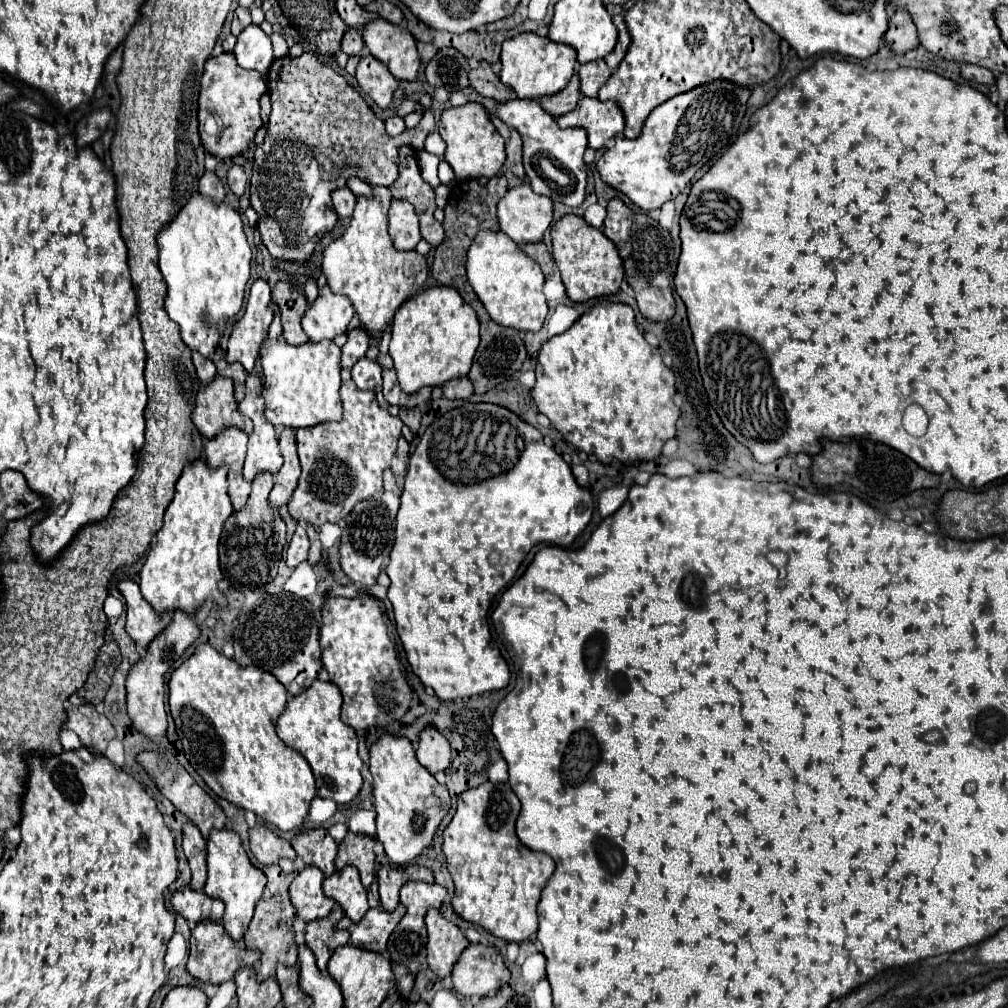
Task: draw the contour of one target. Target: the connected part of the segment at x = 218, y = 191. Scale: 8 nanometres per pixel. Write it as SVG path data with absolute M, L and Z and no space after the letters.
M206 172L206 174L200 178L198 190L200 190L200 194L212 198L216 204L222 202L222 200L224 200L224 194L226 194L226 192L224 192L224 186L220 184L220 180L218 180L218 176L216 176L216 172Z

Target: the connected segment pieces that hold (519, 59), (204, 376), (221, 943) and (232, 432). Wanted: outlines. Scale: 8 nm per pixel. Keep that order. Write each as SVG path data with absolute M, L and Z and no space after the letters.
M524 32L502 44L502 72L500 80L510 86L518 98L544 98L558 94L570 82L576 64L576 50L572 46L556 44L538 34Z
M192 352L192 362L194 362L194 366L196 366L196 372L198 372L198 378L200 378L202 384L208 384L208 382L214 380L214 376L216 376L216 366L214 366L214 362L212 362L210 358L204 358L202 354Z
M212 920L198 922L190 936L190 958L188 958L188 972L208 984L222 984L234 978L236 970L242 966L242 948L226 934L224 926Z
M230 426L228 430L222 430L216 438L212 438L206 444L206 462L212 468L222 464L228 466L228 484L230 484L228 494L236 512L246 504L250 494L250 484L244 482L244 476L242 476L246 442L248 442L248 436L242 430L236 430L234 426Z

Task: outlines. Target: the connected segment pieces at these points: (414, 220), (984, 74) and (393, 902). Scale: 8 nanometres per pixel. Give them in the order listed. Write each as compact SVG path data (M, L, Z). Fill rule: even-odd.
M392 198L390 210L388 210L388 230L398 250L416 248L422 236L418 228L418 216L414 212L414 206L408 200Z
M960 64L960 74L968 82L978 82L978 84L984 84L984 86L992 86L996 82L994 74L988 68L974 66L974 64Z
M382 866L378 870L378 892L380 892L380 902L386 912L392 912L398 906L398 890L402 884L418 878L418 868L416 866Z

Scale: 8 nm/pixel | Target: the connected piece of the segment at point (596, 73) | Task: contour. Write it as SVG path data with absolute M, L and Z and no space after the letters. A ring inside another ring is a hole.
M600 60L600 62L588 62L588 64L580 66L578 78L580 78L580 84L582 84L582 94L590 96L590 98L596 98L600 86L610 78L610 74L612 72L608 70L608 66L606 66L604 60Z

